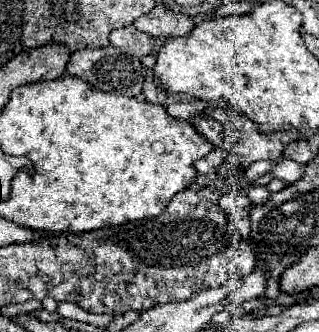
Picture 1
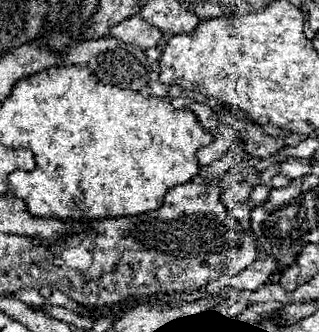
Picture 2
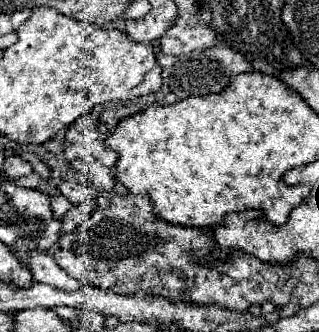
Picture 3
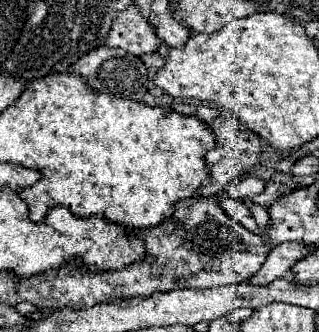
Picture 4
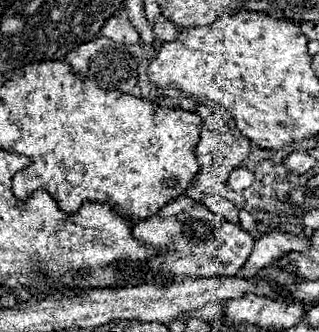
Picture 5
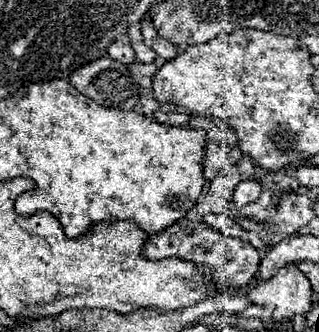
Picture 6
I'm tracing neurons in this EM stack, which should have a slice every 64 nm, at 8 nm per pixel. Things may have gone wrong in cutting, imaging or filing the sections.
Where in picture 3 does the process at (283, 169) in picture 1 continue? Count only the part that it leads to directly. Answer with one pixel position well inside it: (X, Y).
(15, 167)

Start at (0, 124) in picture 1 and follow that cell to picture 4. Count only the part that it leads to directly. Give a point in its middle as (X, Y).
(105, 156)

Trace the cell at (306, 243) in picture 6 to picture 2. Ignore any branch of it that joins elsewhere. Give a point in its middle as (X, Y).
(257, 274)

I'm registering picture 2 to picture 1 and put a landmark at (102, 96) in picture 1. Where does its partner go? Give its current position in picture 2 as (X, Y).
(104, 87)

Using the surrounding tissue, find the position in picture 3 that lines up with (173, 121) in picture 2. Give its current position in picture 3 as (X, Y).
(146, 127)

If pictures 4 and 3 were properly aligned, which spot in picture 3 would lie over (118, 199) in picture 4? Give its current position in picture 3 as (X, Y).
(200, 199)

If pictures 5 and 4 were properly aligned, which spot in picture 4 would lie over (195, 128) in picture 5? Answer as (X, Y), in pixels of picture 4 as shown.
(208, 135)

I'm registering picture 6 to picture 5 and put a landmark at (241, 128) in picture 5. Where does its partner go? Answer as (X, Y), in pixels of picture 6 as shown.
(244, 143)

